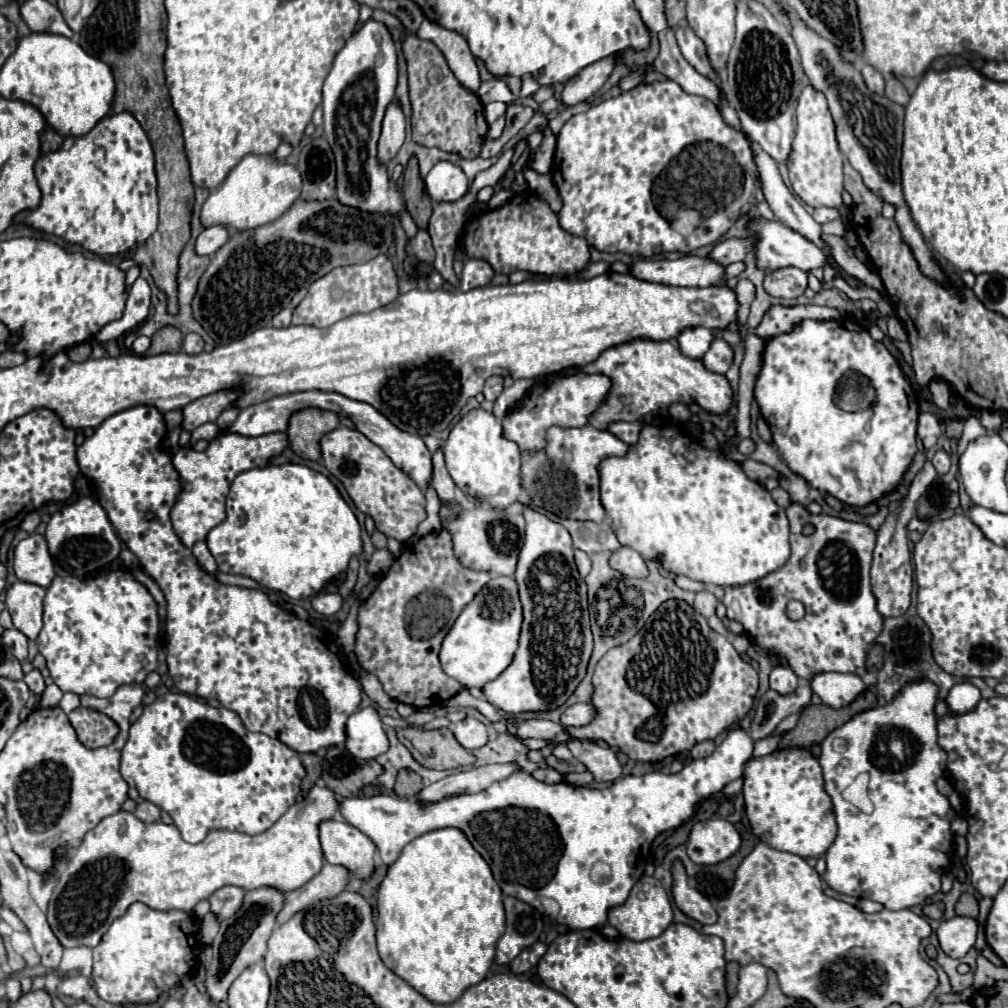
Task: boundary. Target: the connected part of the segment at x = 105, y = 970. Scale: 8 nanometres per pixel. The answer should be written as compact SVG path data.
M135 902L121 918L117 918L99 946L93 950L93 974L97 994L113 1004L133 1002L151 1004L159 994L175 986L195 964L193 934L197 934L197 922L187 912L159 912L141 902Z

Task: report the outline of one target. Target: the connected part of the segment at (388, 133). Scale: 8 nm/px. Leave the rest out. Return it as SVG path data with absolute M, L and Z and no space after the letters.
M391 102L383 118L383 130L379 138L379 154L377 154L379 164L387 166L397 156L403 142L405 142L405 116L401 112L401 106L397 102Z

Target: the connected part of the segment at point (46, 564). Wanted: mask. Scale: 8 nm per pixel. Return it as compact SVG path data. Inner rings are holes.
M33 532L25 540L21 540L15 546L15 560L13 568L19 580L39 584L47 588L55 576L53 572L53 560L49 556L47 540L45 536Z

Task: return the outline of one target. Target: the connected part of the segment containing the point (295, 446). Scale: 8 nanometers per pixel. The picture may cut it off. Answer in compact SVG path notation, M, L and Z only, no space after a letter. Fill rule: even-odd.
M303 408L291 414L287 438L289 448L305 458L305 460L319 460L319 438L327 432L331 432L339 424L337 414L321 408Z

